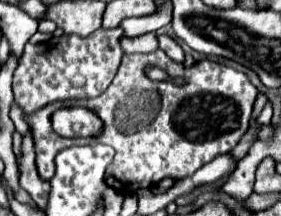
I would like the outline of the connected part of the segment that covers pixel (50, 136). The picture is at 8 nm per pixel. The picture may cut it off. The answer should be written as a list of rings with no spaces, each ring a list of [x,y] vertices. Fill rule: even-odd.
[[[159,49],[159,51],[155,51],[155,53],[151,53],[151,55],[149,55],[149,53],[145,53],[145,55],[125,55],[125,57],[123,57],[123,61],[121,61],[121,65],[119,65],[119,71],[117,71],[117,75],[115,75],[115,79],[113,79],[113,83],[111,83],[111,85],[109,85],[109,89],[105,91],[105,95],[117,95],[117,97],[119,97],[119,103],[121,103],[121,87],[143,87],[143,89],[149,89],[149,91],[151,91],[151,89],[155,89],[155,91],[157,91],[157,93],[161,95],[161,109],[159,109],[159,113],[157,113],[157,117],[153,119],[153,123],[149,123],[147,127],[143,127],[143,129],[139,129],[139,131],[135,131],[135,133],[131,133],[131,135],[125,135],[125,133],[121,133],[121,131],[119,131],[119,129],[115,127],[115,109],[113,109],[113,112],[105,112],[105,106],[102,105],[102,107],[98,110],[98,113],[97,113],[97,97],[95,97],[95,99],[87,99],[87,101],[63,101],[63,103],[61,103],[61,101],[57,101],[57,103],[51,103],[51,105],[47,105],[45,109],[41,109],[41,111],[37,111],[37,113],[33,113],[33,115],[29,115],[29,117],[27,117],[27,123],[31,125],[31,133],[33,133],[33,137],[35,137],[35,151],[37,151],[37,171],[39,171],[39,177],[41,177],[41,179],[45,179],[45,181],[49,181],[49,179],[53,177],[53,159],[55,159],[55,155],[59,153],[59,149],[63,149],[63,147],[71,147],[71,145],[93,145],[93,143],[105,143],[105,145],[111,145],[111,147],[115,149],[115,159],[113,159],[113,163],[111,163],[111,165],[107,167],[107,173],[105,173],[105,181],[107,181],[107,185],[109,185],[109,187],[113,187],[113,189],[115,189],[115,191],[119,191],[119,193],[125,193],[125,185],[127,185],[127,187],[131,185],[131,187],[135,187],[135,189],[137,189],[137,187],[141,187],[141,189],[149,189],[151,185],[157,185],[157,183],[159,183],[161,179],[165,179],[165,177],[171,177],[171,179],[183,179],[183,177],[189,177],[189,175],[193,175],[193,173],[195,173],[197,169],[201,169],[201,167],[203,167],[205,163],[209,163],[209,161],[213,161],[213,159],[215,159],[215,157],[219,157],[219,155],[225,155],[225,153],[229,153],[229,151],[231,151],[231,149],[233,149],[233,147],[235,147],[235,145],[239,143],[239,139],[241,139],[241,137],[245,135],[245,131],[247,131],[247,127],[249,127],[249,119],[251,119],[251,111],[253,111],[253,105],[255,105],[255,99],[257,99],[257,93],[259,93],[259,91],[257,91],[257,87],[255,87],[255,85],[253,85],[253,83],[251,83],[251,81],[247,79],[247,75],[245,75],[245,73],[241,73],[241,71],[235,71],[235,69],[231,69],[231,67],[227,67],[227,65],[221,65],[221,63],[215,63],[215,61],[209,61],[209,59],[203,59],[203,61],[199,61],[199,63],[195,63],[193,67],[189,67],[189,69],[185,69],[185,67],[183,67],[181,63],[175,63],[173,59],[169,59],[169,57],[167,57],[167,55],[165,55],[165,53],[161,51],[161,49]],[[145,65],[157,65],[157,67],[161,67],[161,69],[165,69],[165,71],[167,71],[167,73],[169,73],[171,77],[181,77],[181,79],[185,79],[185,83],[183,83],[183,85],[175,85],[173,81],[151,81],[151,79],[147,79],[147,75],[145,75]],[[61,105],[81,105],[81,107],[87,107],[87,109],[91,109],[91,111],[93,111],[93,113],[97,113],[97,115],[99,115],[99,119],[103,121],[103,131],[101,131],[101,133],[99,133],[97,137],[91,137],[91,139],[65,139],[65,137],[59,137],[59,135],[57,135],[55,131],[53,131],[53,127],[51,127],[51,115],[53,115],[53,113],[55,113],[57,109],[61,109]]]

